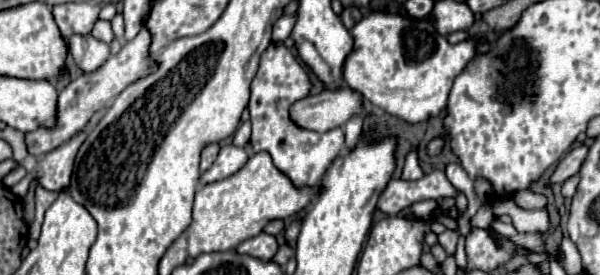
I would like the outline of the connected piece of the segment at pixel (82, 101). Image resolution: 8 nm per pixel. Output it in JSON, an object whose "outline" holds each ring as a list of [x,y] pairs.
{"outline":[[[146,25],[140,29],[140,33],[128,41],[120,53],[112,55],[98,71],[94,73],[82,73],[78,79],[70,81],[58,95],[58,121],[54,129],[44,129],[40,127],[38,131],[30,131],[26,133],[26,145],[28,145],[28,153],[40,157],[50,153],[54,147],[60,147],[62,143],[70,141],[80,129],[84,129],[84,125],[88,123],[88,119],[100,111],[102,107],[106,107],[120,91],[124,91],[128,85],[132,85],[134,81],[154,73],[158,69],[158,63],[150,57],[150,43],[152,43],[152,35],[146,29]]]}

